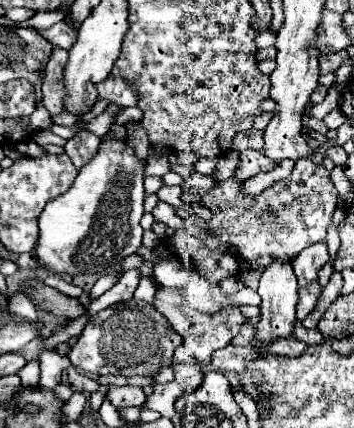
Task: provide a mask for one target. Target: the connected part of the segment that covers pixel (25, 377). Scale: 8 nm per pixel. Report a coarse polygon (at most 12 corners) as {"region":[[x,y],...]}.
{"region":[[34,359],[19,372],[23,387],[37,386],[40,361]]}

